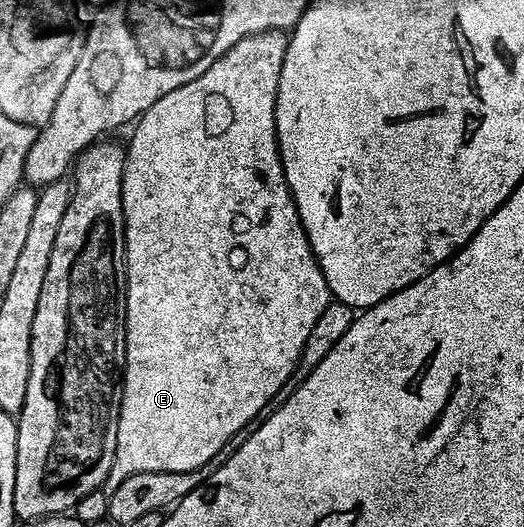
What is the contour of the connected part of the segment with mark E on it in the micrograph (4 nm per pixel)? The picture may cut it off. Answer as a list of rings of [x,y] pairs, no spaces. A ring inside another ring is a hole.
[[[265,30],[261,34],[241,38],[241,42],[237,42],[237,46],[225,50],[225,54],[221,54],[221,58],[217,58],[217,62],[213,62],[213,66],[209,66],[209,70],[205,70],[205,74],[193,78],[193,82],[185,82],[185,86],[177,86],[177,90],[169,90],[169,94],[165,94],[165,98],[157,98],[157,102],[153,102],[153,106],[149,106],[149,110],[145,110],[143,115],[138,117],[137,123],[134,125],[134,128],[136,127],[135,133],[132,134],[131,141],[126,141],[125,170],[121,182],[121,202],[123,203],[123,229],[125,230],[125,242],[127,243],[127,341],[125,342],[127,364],[123,367],[123,397],[119,407],[117,450],[113,458],[113,466],[109,470],[107,480],[103,483],[101,489],[107,496],[111,496],[113,490],[117,490],[117,486],[121,486],[121,482],[125,482],[125,478],[133,478],[133,474],[180,472],[181,470],[193,470],[205,466],[205,462],[209,462],[213,458],[213,454],[217,454],[217,450],[221,450],[221,446],[225,446],[225,442],[229,442],[229,438],[233,438],[233,434],[237,434],[237,430],[241,430],[253,417],[260,415],[264,411],[262,408],[267,403],[270,405],[274,401],[277,390],[281,390],[281,386],[285,386],[285,382],[293,374],[293,370],[301,358],[305,338],[309,338],[317,318],[321,318],[321,314],[325,314],[325,306],[333,303],[331,291],[325,282],[325,274],[309,246],[309,238],[305,234],[303,223],[297,214],[297,206],[293,202],[291,191],[287,188],[285,170],[281,166],[281,158],[279,157],[279,143],[275,133],[275,103],[277,102],[277,86],[281,82],[281,66],[285,62],[288,39],[288,33],[284,30]]]

